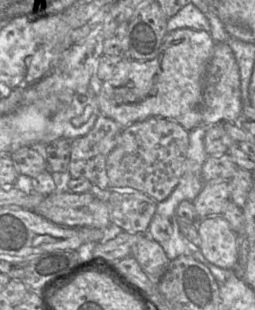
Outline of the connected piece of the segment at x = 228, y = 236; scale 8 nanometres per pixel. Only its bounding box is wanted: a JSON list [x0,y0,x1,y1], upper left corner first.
[198,216,239,269]

